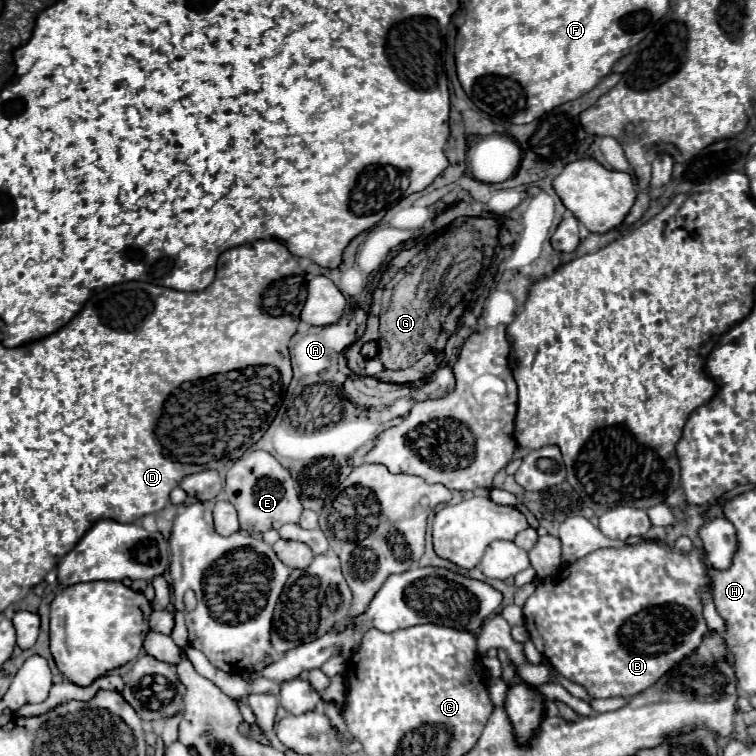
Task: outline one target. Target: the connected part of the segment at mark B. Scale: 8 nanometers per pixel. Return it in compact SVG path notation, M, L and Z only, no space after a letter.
M642 542L624 548L602 548L590 552L586 558L580 558L578 562L562 564L552 576L544 578L536 588L536 592L524 604L524 622L534 646L540 650L544 658L548 658L548 662L556 668L556 672L584 686L592 698L612 698L612 696L632 698L634 694L652 686L662 674L666 674L666 670L670 670L670 666L674 666L674 662L680 662L682 658L690 656L700 646L704 634L708 632L706 620L702 616L702 602L698 598L698 590L704 584L708 584L708 578L706 578L706 556L702 550L694 550L692 554L680 554L668 546L658 546L654 542Z

